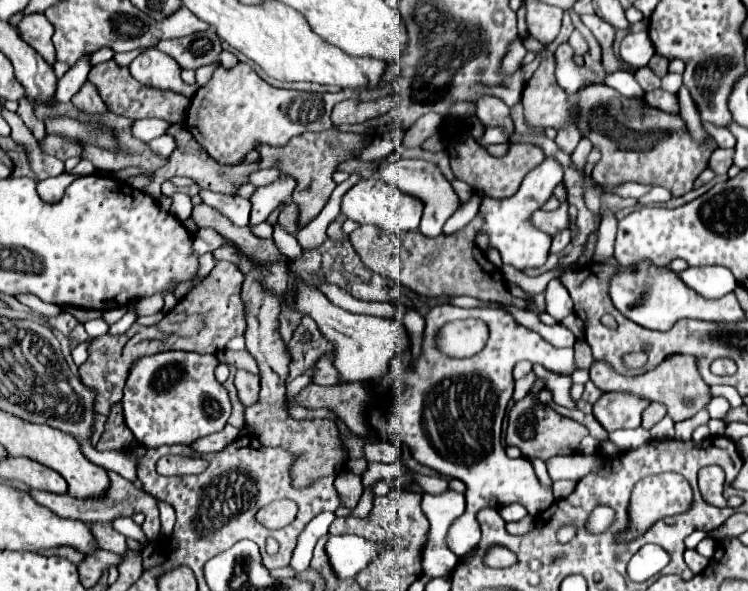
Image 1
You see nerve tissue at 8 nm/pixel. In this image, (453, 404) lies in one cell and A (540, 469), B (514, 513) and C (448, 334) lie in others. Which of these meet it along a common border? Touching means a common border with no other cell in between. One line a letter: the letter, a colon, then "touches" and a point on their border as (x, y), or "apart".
A: touches (537, 477)
B: touches (517, 502)
C: touches (458, 319)

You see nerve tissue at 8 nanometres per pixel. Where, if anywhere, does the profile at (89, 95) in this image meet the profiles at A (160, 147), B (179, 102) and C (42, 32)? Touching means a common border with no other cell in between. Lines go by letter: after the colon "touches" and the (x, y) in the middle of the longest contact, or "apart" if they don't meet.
A: apart
B: touches (99, 94)
C: apart

